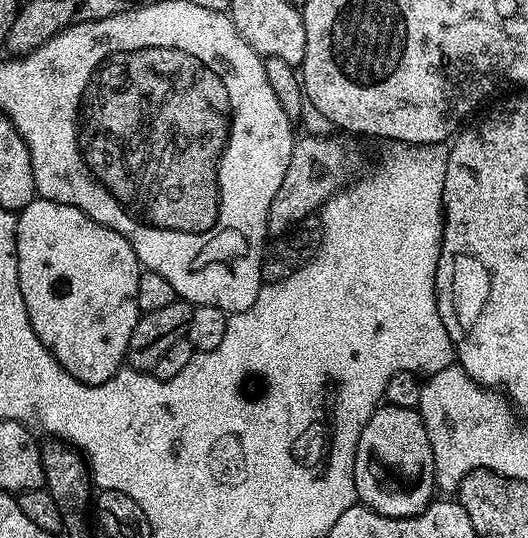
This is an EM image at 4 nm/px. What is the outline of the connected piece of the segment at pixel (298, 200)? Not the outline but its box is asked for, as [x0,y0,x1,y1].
[268,134,360,238]

